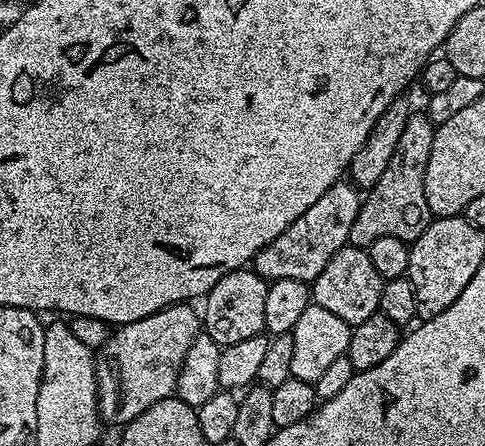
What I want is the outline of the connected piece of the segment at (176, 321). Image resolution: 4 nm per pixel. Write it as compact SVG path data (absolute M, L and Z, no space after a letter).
M174 303L141 321L116 326L109 341L97 352L102 365L95 375L95 393L99 397L99 418L104 424L131 423L145 413L149 405L175 395L181 365L195 338L201 333L201 315L194 306Z

